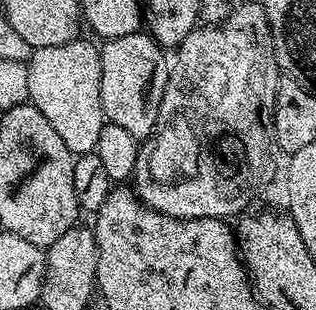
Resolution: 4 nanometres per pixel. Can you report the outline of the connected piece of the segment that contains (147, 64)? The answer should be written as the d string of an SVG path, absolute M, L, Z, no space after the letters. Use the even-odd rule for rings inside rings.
M141 30L128 37L105 40L100 50L100 101L107 120L121 125L140 141L147 139L154 131L160 101L164 101L164 89L168 85L172 63L167 52Z

